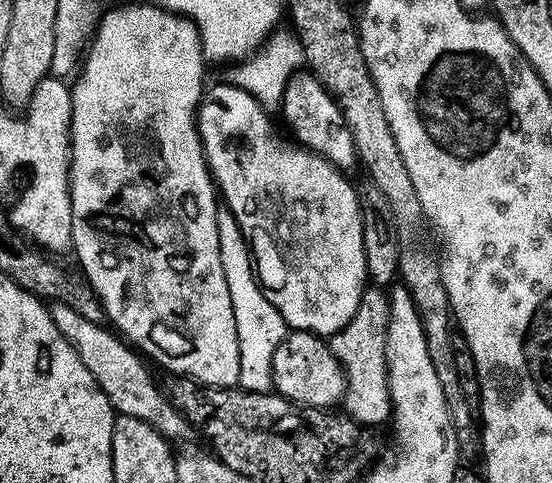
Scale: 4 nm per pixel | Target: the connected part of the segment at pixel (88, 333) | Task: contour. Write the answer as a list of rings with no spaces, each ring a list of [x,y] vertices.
[[[54,304],[51,312],[55,327],[59,327],[61,334],[75,347],[79,359],[83,359],[83,367],[91,371],[95,383],[99,383],[103,395],[107,395],[120,416],[151,423],[151,427],[159,430],[170,442],[188,439],[189,433],[191,434],[189,420],[169,400],[162,386],[161,389],[157,386],[156,379],[149,374],[150,366],[138,352],[130,348],[112,328],[91,319],[83,319],[83,315],[79,315],[79,311],[71,311],[71,307]]]

